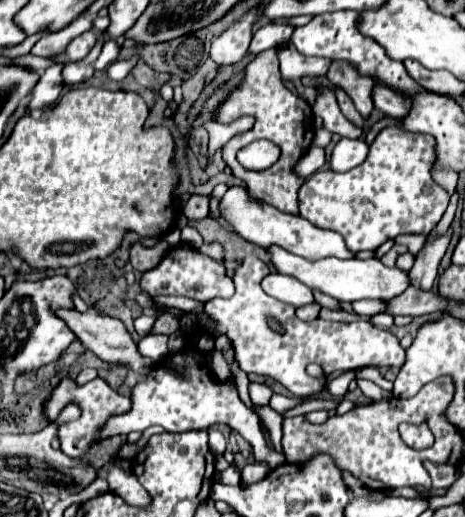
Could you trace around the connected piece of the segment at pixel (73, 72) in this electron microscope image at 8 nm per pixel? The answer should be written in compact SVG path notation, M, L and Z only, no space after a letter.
M101 32L101 34L99 34L99 42L95 44L95 48L93 48L83 60L65 66L65 70L63 70L65 84L77 84L77 82L83 82L83 80L87 80L87 78L93 76L93 62L95 62L95 58L99 56L99 52L101 52L101 48L103 48L103 44L105 44L107 40L111 40L111 38L105 38L105 34Z

